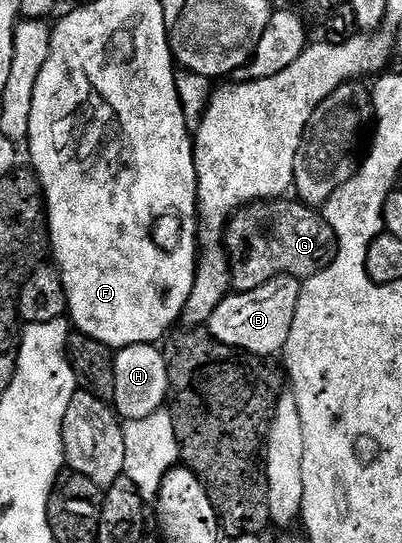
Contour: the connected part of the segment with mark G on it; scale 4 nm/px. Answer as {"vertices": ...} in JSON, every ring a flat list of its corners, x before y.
{"vertices":[[270,200,267,202,251,202,248,205,242,206,232,218,229,219,227,225,223,230,223,245,229,255,229,264,231,267,231,286,234,291,237,292,248,292,259,288,263,284,270,282,272,278,278,278,284,274,290,274,292,278,298,280,304,280,315,276,319,271,326,270,329,265,335,260,337,255,338,240,335,236,335,232,329,227,329,222,323,217,316,209,310,208,300,200]]}

